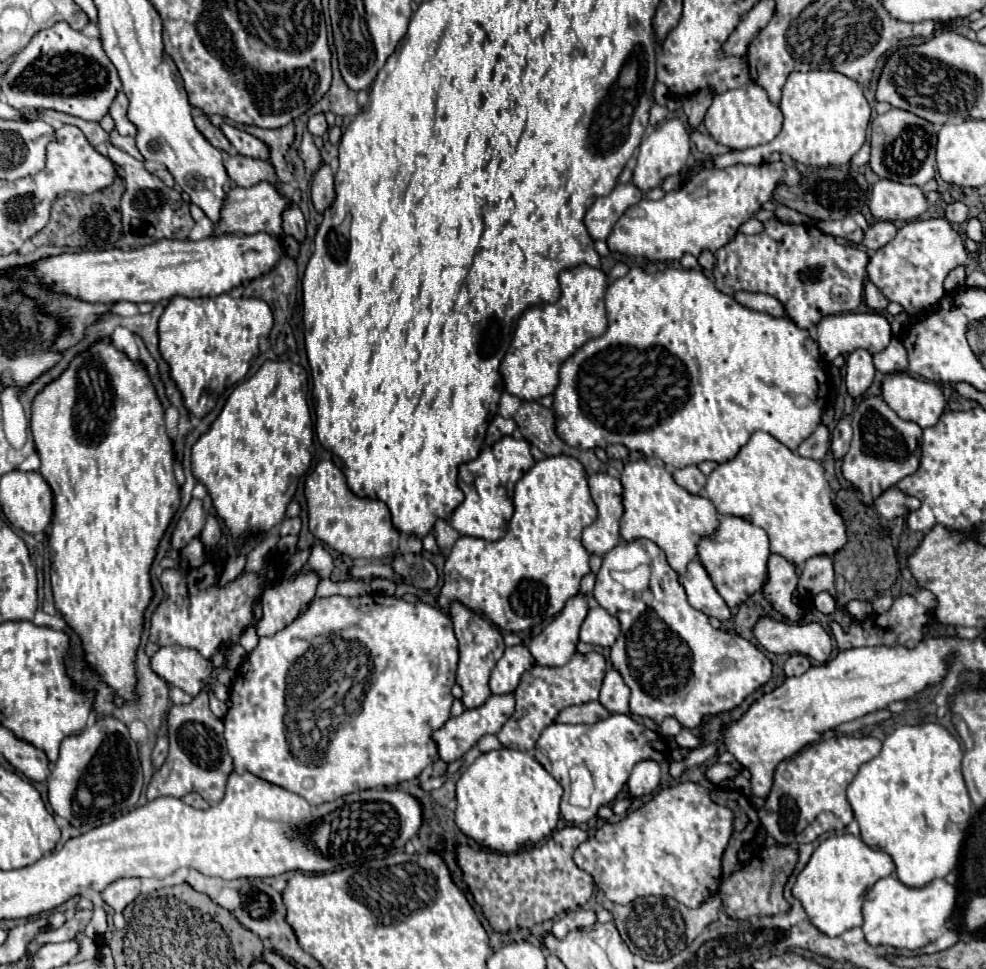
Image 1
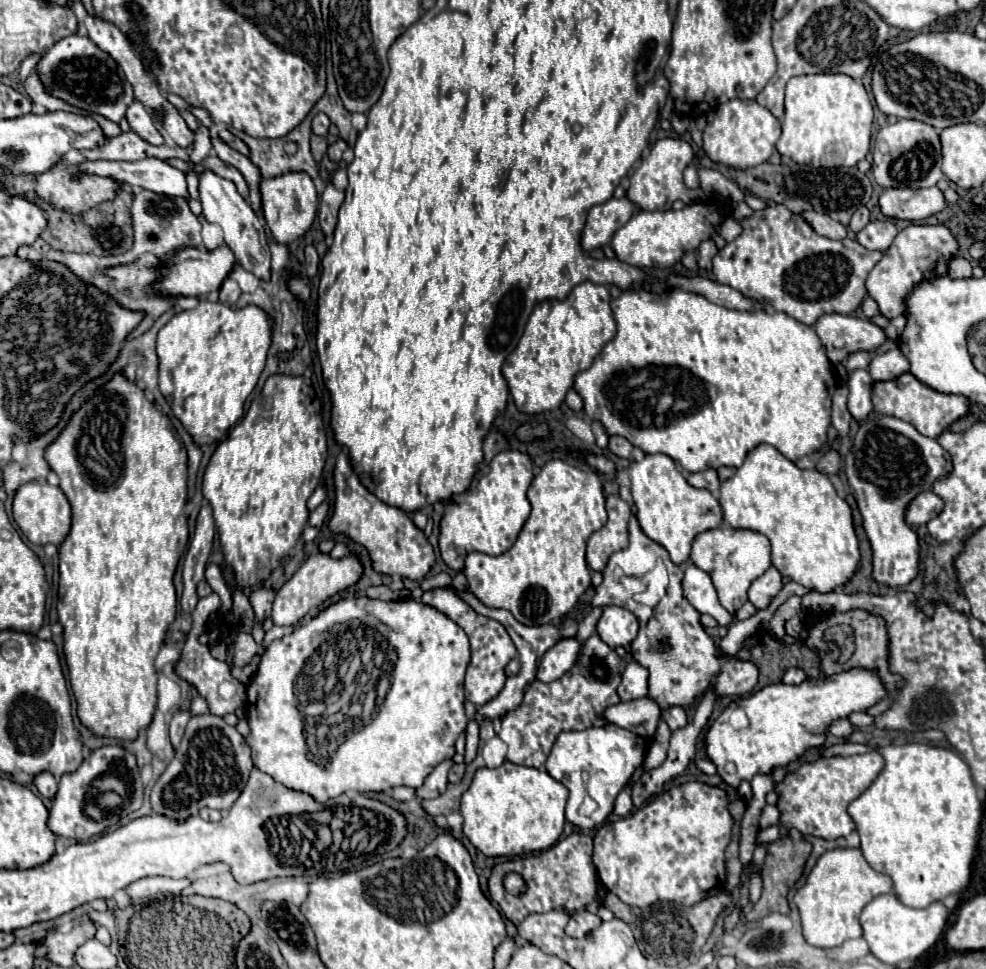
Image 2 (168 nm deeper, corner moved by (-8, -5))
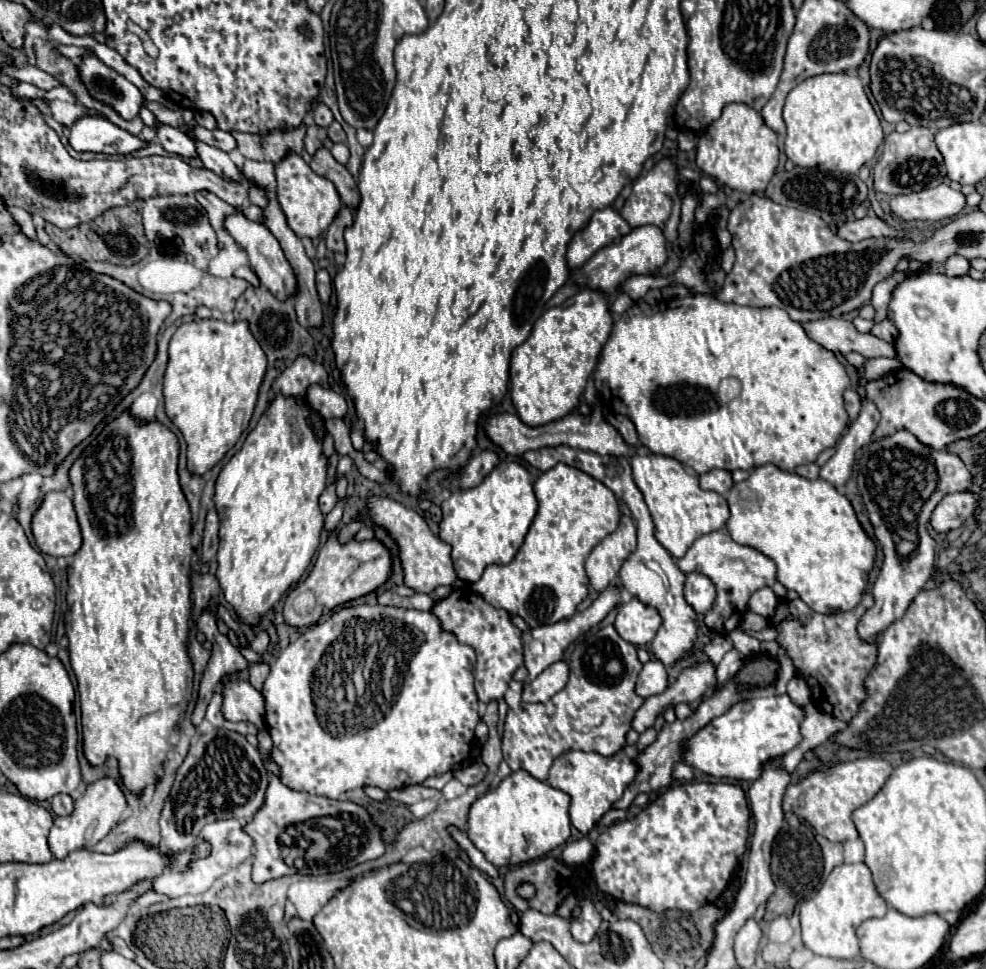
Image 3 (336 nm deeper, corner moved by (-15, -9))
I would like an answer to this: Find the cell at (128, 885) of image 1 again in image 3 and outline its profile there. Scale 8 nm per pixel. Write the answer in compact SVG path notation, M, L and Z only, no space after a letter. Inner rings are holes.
M235 818L229 820L215 820L211 824L207 824L201 830L201 838L207 840L211 844L211 856L199 862L191 864L191 870L185 874L179 872L165 872L163 876L153 880L151 890L169 898L179 898L185 894L199 894L203 890L207 890L219 876L223 876L227 870L239 866L243 860L247 860L251 856L251 848L253 848L253 840L241 830L241 822Z

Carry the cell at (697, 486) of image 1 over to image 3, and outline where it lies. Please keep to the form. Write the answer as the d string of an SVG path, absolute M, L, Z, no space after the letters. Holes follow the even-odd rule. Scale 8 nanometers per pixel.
M711 470L707 474L701 474L699 482L701 482L703 490L713 490L721 496L725 496L729 492L729 488L733 486L729 470Z

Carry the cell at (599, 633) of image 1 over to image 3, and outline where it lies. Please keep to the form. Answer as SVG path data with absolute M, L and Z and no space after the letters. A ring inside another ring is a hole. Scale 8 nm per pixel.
M637 598L629 600L627 604L621 604L615 620L617 634L625 642L631 642L633 646L639 648L651 642L659 626L661 626L661 616L657 614L657 610L641 604Z

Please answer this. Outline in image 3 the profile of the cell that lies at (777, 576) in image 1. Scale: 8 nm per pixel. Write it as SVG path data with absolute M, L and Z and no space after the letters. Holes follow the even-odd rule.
M759 588L757 592L753 592L751 600L749 600L749 610L753 610L755 614L761 614L761 616L769 616L775 606L777 606L777 596L771 588Z

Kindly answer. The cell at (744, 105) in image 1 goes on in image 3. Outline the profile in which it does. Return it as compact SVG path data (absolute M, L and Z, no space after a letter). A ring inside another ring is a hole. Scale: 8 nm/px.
M747 104L725 106L721 118L707 126L697 144L697 166L721 184L741 192L763 192L777 168L777 162L777 134L763 122L763 116Z

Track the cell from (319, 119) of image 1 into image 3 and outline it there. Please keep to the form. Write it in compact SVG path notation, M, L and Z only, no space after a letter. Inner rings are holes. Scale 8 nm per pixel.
M317 102L317 104L313 106L313 120L315 120L317 126L329 128L329 124L333 122L333 114L331 114L331 110L329 110L325 104Z

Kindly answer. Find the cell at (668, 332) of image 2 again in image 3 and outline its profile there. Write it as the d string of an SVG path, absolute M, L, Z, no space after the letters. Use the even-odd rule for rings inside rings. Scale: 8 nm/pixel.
M691 294L685 296L681 300L675 300L673 304L667 304L665 310L655 312L647 302L639 300L635 302L629 310L625 310L621 316L617 316L613 332L609 342L605 344L597 370L593 374L595 380L595 388L599 398L617 414L623 414L627 418L631 418L631 422L637 428L639 434L639 442L643 446L647 446L653 454L661 454L661 456L671 456L675 460L679 460L683 466L691 468L695 474L705 474L709 470L715 468L723 468L723 470L751 470L755 466L761 464L775 464L783 470L795 470L795 466L801 464L809 464L815 462L815 458L825 450L837 444L837 438L841 438L843 430L847 428L847 412L843 408L843 392L845 388L849 388L849 376L843 368L843 364L835 358L833 352L825 350L823 346L819 346L817 342L813 342L807 332L803 330L803 326L799 322L793 322L789 318L789 314L785 310L779 308L751 308L751 306L739 306L739 304L727 304L727 302L719 302L713 296L705 296L705 294ZM721 378L739 378L741 380L741 394L727 402L727 404L719 404L717 402L717 386L721 382Z

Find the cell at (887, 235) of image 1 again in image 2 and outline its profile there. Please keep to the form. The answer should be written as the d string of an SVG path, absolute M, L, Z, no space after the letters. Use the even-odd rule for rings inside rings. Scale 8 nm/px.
M872 220L860 232L856 232L856 240L868 250L888 250L896 238L898 230L890 220Z

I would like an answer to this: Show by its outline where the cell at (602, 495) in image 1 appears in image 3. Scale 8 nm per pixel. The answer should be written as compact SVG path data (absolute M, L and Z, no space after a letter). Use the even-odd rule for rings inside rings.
M621 516L619 528L601 540L587 558L585 570L591 586L597 592L607 590L615 580L621 568L621 562L637 548L635 542L635 522L631 516Z

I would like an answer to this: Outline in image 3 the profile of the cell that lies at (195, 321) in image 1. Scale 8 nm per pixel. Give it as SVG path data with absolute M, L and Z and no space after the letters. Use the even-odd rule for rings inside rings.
M193 320L181 324L169 342L169 364L163 382L165 412L173 424L183 432L187 442L187 466L193 474L205 474L213 468L229 448L233 448L251 420L259 386L267 370L267 356L255 336L249 330L249 322L225 322L225 320Z

